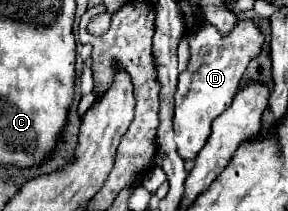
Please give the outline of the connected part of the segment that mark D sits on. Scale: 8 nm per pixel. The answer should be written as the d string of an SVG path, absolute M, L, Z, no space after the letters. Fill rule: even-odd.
M253 20L237 22L229 36L221 36L211 24L203 24L187 36L191 46L189 68L179 74L179 84L175 92L175 142L177 152L183 160L195 160L211 134L211 122L231 106L235 92L239 90L245 68L253 58L263 52L265 34Z

